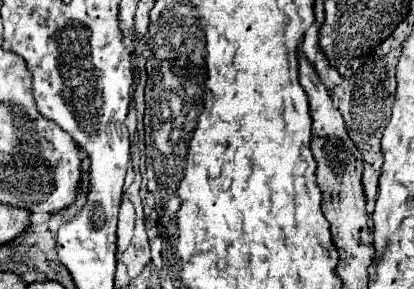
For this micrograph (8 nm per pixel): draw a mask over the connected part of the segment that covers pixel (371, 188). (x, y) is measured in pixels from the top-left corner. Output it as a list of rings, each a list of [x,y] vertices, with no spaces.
[[[365,165],[363,167],[363,187],[365,187],[367,201],[375,199],[377,185],[379,185],[379,169],[375,169],[373,165]]]

